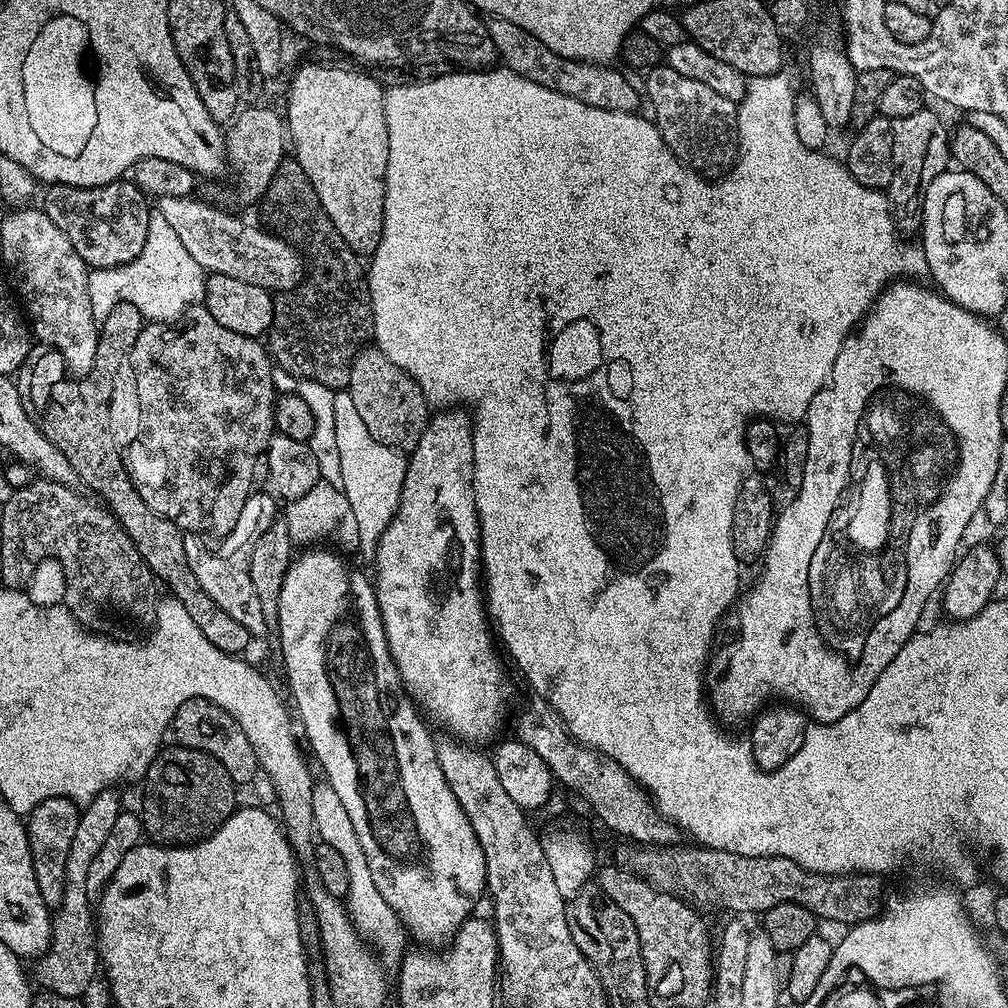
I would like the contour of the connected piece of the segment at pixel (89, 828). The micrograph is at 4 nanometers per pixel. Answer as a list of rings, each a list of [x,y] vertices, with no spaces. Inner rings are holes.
[[[116,790],[97,792],[83,805],[78,830],[74,830],[74,846],[68,859],[64,898],[52,922],[52,942],[42,957],[40,972],[44,975],[45,989],[63,996],[85,995],[84,991],[92,984],[102,961],[98,951],[98,936],[94,931],[94,908],[86,898],[86,870],[94,862],[98,850],[102,850],[107,835],[110,834],[118,814],[122,811],[120,796]]]

